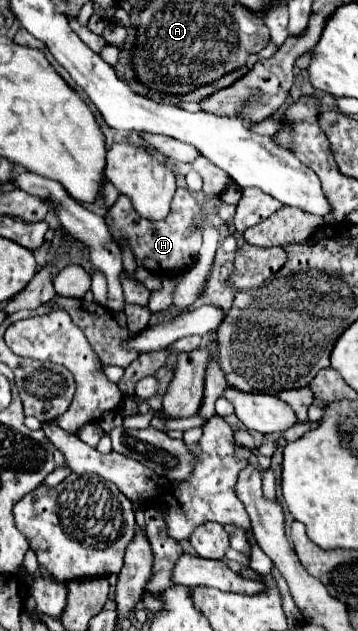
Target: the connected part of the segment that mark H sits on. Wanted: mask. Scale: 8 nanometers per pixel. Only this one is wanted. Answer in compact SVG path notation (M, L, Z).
M184 187L176 189L174 201L172 201L172 209L170 209L168 217L162 219L162 221L142 219L134 211L132 201L126 195L120 195L116 199L116 203L106 211L104 219L106 219L106 225L110 229L112 239L120 247L122 247L122 243L126 243L132 249L136 265L144 267L150 273L156 273L160 277L176 277L182 271L190 269L190 265L196 261L198 251L202 247L200 225L204 221L204 209L196 201L196 197Z

